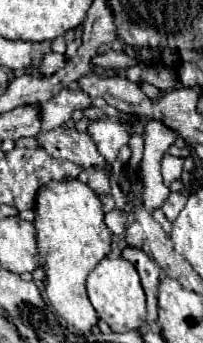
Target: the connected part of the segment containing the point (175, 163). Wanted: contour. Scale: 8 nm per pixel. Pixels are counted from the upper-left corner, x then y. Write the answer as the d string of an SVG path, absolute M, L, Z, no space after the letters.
M166 154L162 158L162 176L164 176L164 182L166 186L174 180L180 178L182 174L182 164L184 164L184 158L178 158L178 156L172 156L172 154Z

